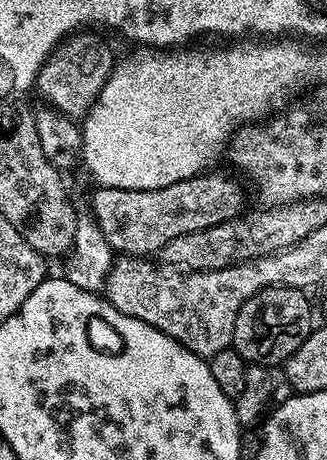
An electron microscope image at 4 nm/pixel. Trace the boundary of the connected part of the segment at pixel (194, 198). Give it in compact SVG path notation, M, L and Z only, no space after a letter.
M202 173L163 189L115 189L98 186L91 197L95 226L113 247L125 257L153 257L175 237L219 225L242 214L241 189L225 175Z

